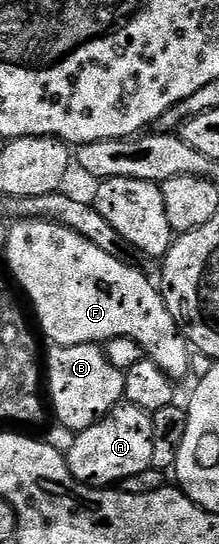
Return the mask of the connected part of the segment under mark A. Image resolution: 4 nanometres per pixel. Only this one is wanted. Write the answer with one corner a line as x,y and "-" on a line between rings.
122,402
112,408
107,415
97,420
91,427
77,433
75,446
67,454
69,469
80,484
94,486
117,486
121,481
131,478
135,474
143,474
143,470
153,467
153,417
139,406

